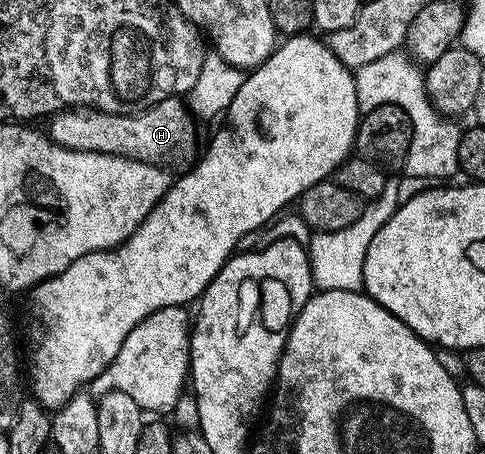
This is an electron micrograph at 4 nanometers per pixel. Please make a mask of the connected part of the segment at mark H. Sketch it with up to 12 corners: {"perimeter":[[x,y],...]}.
{"perimeter":[[180,96],[110,114],[61,110],[46,135],[75,152],[147,164],[196,148]]}

